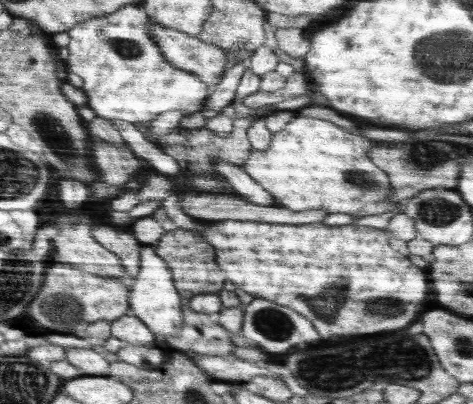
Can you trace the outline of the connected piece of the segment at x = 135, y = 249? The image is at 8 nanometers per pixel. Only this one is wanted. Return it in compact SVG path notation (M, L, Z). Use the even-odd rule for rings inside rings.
M98 226L92 230L92 236L110 252L114 252L126 274L128 276L136 276L138 274L138 256L140 256L140 244L138 240L128 234L128 232L120 232L112 226Z

